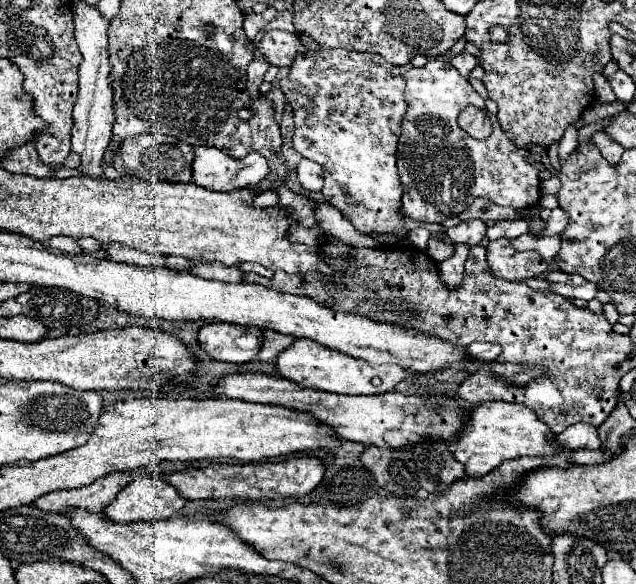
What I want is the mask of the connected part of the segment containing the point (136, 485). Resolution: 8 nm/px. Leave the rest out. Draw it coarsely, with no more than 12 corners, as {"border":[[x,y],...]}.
{"border":[[156,477],[130,481],[104,507],[114,523],[170,519],[184,499]]}

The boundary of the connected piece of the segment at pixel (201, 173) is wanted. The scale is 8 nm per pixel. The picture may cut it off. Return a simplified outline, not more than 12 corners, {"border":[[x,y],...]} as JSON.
{"border":[[194,147],[192,181],[210,191],[254,187],[268,173],[258,153],[230,159]]}

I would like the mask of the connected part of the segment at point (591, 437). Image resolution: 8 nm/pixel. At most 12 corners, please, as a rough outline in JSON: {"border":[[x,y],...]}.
{"border":[[576,423],[558,435],[566,449],[600,449],[594,425]]}

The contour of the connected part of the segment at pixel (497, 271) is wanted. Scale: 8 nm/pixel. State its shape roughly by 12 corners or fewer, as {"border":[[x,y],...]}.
{"border":[[502,237],[490,241],[486,259],[492,273],[524,281],[546,273],[536,251],[516,251]]}

